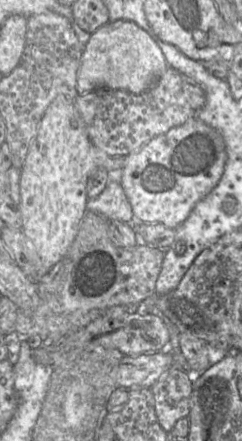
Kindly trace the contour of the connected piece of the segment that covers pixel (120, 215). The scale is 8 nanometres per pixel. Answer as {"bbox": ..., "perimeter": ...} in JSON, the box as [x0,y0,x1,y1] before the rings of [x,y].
{"bbox":[86,170,133,222],"perimeter":[[[121,170],[109,171],[104,190],[97,197],[87,200],[86,211],[97,212],[107,220],[132,222],[133,211],[120,182]]]}

